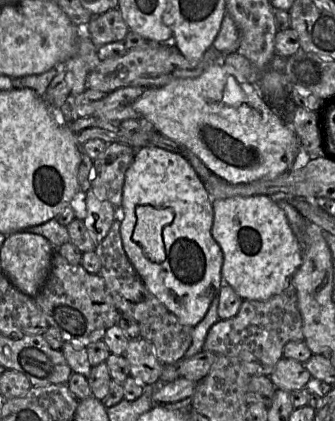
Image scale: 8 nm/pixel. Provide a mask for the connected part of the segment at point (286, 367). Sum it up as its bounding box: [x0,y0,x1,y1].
[270,358,312,392]

